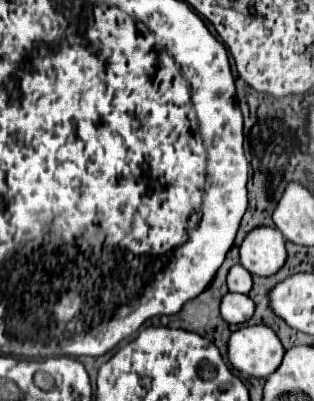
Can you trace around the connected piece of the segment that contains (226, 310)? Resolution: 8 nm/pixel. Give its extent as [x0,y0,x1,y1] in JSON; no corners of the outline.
[219,291,255,325]

